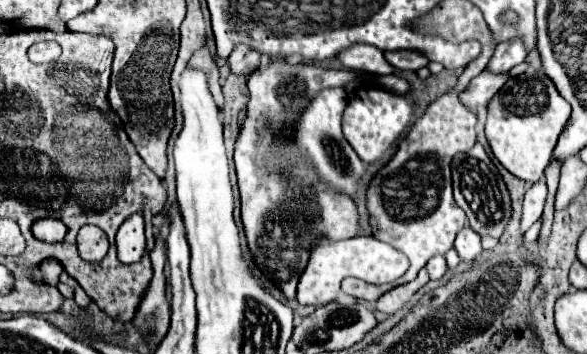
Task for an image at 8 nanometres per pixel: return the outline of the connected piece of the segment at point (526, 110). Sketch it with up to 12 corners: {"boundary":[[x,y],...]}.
{"boundary":[[541,71],[489,103],[497,161],[535,183],[571,105]]}

